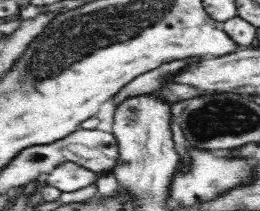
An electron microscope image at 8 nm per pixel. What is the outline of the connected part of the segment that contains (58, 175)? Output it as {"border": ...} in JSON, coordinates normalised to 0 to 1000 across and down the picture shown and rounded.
{"border":[[[254,768],[212,791],[169,853],[238,910],[273,910],[362,872],[377,825],[308,782]]]}

